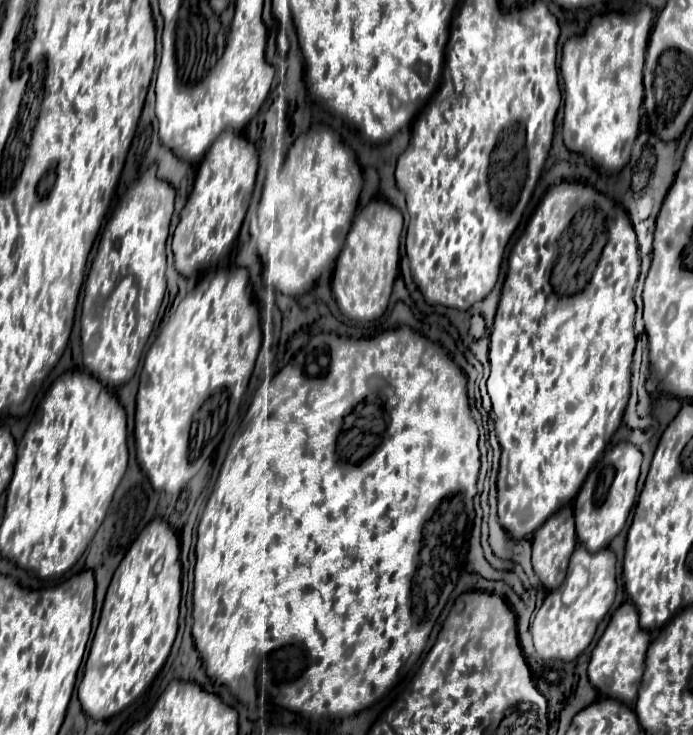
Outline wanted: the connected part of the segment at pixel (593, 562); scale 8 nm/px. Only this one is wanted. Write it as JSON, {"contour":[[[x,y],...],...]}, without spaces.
{"contour":[[[578,547],[572,555],[570,565],[580,565],[588,569],[588,585],[580,593],[580,597],[574,603],[564,603],[560,591],[552,591],[546,595],[540,611],[536,613],[532,637],[534,647],[542,659],[558,659],[558,661],[574,661],[580,653],[586,651],[590,645],[600,621],[610,611],[616,595],[616,559],[610,549],[606,553],[586,553],[586,549]]]}

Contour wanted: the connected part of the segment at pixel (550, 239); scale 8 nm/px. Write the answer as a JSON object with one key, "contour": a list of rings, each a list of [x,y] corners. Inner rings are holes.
{"contour":[[[560,183],[556,187],[552,187],[546,197],[542,199],[542,203],[538,205],[536,213],[532,215],[532,219],[528,221],[522,237],[518,239],[518,243],[514,245],[512,253],[510,253],[510,273],[506,277],[504,283],[504,291],[502,291],[502,303],[500,303],[500,313],[494,321],[494,329],[492,329],[492,337],[490,337],[490,365],[492,365],[492,373],[488,377],[488,395],[492,401],[492,411],[496,415],[496,433],[498,433],[498,441],[502,445],[502,459],[500,459],[500,473],[498,473],[498,519],[500,525],[504,527],[504,531],[514,539],[530,539],[548,517],[552,517],[554,513],[558,513],[562,507],[566,507],[568,503],[572,503],[578,495],[578,491],[582,489],[590,469],[596,465],[596,461],[604,455],[606,447],[612,441],[612,435],[616,433],[616,429],[622,423],[624,417],[624,409],[628,405],[628,397],[630,397],[630,365],[632,365],[632,353],[636,347],[636,333],[634,333],[634,313],[636,313],[636,305],[634,305],[634,285],[638,281],[640,275],[640,259],[638,259],[638,243],[636,243],[636,233],[634,227],[630,225],[630,219],[626,217],[626,213],[622,209],[618,209],[618,215],[610,227],[610,237],[608,237],[608,277],[592,277],[590,285],[578,293],[578,297],[554,297],[554,293],[546,295],[546,293],[532,293],[530,285],[532,285],[532,273],[534,267],[540,265],[540,249],[542,247],[552,247],[558,237],[564,233],[564,229],[568,229],[568,225],[572,223],[574,215],[578,209],[584,207],[610,207],[610,198],[596,194],[582,183]]]}

